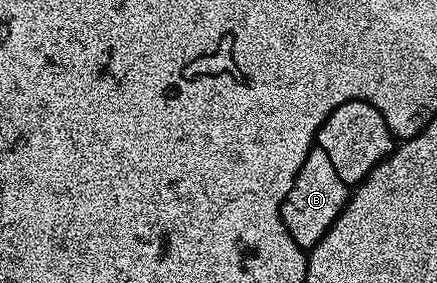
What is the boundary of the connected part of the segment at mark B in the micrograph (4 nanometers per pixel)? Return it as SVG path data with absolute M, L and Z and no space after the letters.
M314 146L309 149L287 198L281 204L283 226L287 226L291 238L299 247L306 250L313 248L339 218L350 195L350 185L343 178L339 178L337 160L331 155L330 149Z

